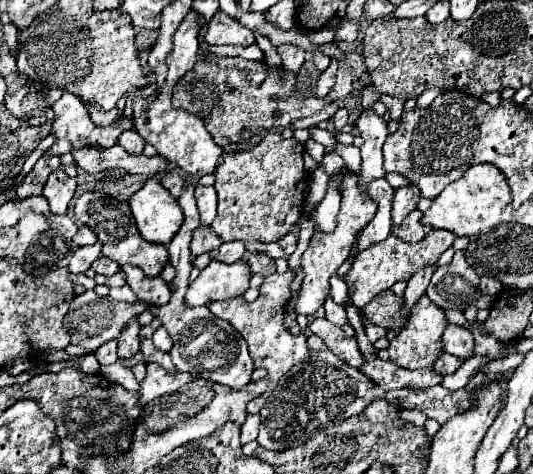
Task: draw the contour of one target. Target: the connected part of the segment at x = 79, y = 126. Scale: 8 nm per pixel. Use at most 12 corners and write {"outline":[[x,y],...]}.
{"outline":[[69,92],[53,104],[51,134],[75,150],[109,148],[125,131],[95,126]]}

